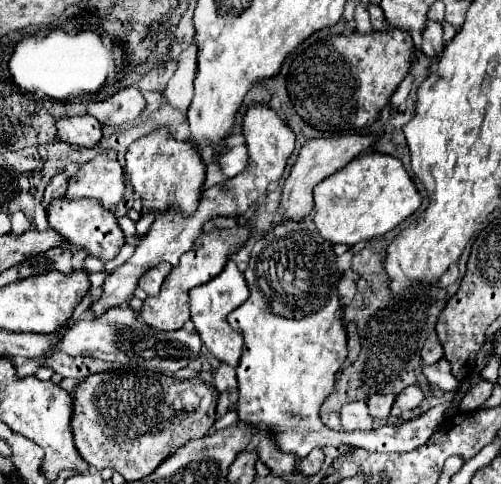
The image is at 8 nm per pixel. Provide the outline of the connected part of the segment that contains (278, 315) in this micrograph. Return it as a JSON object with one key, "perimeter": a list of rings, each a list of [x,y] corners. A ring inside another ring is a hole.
{"perimeter":[[[305,217],[303,221],[281,221],[267,231],[267,237],[261,235],[251,249],[251,259],[247,263],[243,277],[249,285],[251,295],[241,307],[237,307],[229,315],[229,323],[235,329],[239,329],[245,337],[243,357],[237,367],[237,413],[241,421],[247,421],[255,427],[259,427],[263,421],[265,425],[269,425],[269,431],[273,433],[279,449],[285,453],[295,453],[299,459],[307,457],[311,449],[327,445],[349,445],[367,451],[403,453],[413,451],[431,439],[435,429],[439,429],[439,425],[443,423],[443,413],[449,407],[449,403],[437,405],[411,421],[391,423],[371,431],[333,431],[321,423],[319,407],[323,399],[333,391],[335,373],[347,359],[347,333],[341,321],[343,309],[341,297],[337,293],[337,283],[341,279],[341,273],[337,269],[337,255],[333,251],[333,245],[319,235],[311,217]]]}

